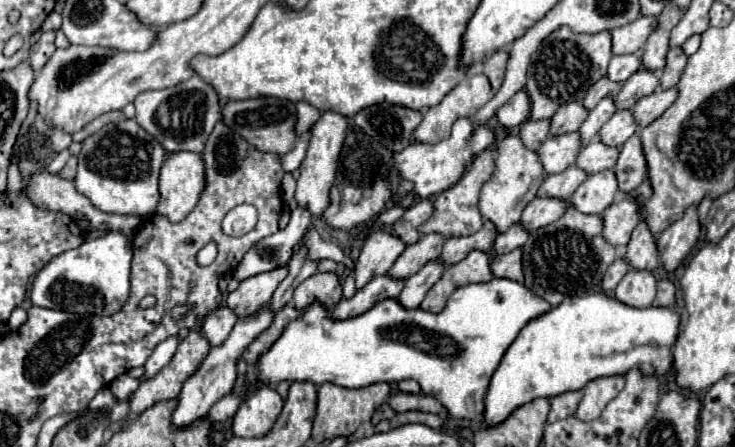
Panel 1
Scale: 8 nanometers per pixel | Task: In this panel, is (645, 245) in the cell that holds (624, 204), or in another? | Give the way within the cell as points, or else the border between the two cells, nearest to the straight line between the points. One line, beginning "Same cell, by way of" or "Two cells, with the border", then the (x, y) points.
Two cells, with the border (624, 250), (628, 245), (628, 242), (631, 240), (631, 235), (633, 234), (635, 227), (637, 227), (637, 225), (643, 219)

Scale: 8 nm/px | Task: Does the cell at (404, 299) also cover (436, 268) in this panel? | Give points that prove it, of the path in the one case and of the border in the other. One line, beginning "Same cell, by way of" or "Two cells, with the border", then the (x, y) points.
Same cell, by way of (418, 279), (434, 268)

